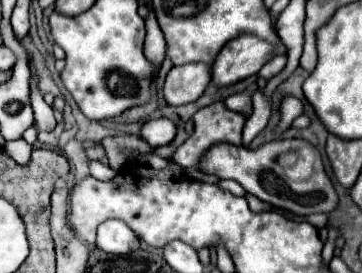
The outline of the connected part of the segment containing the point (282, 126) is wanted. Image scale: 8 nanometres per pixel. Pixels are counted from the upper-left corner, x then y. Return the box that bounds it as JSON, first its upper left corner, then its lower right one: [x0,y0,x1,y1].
[275,95,303,132]

